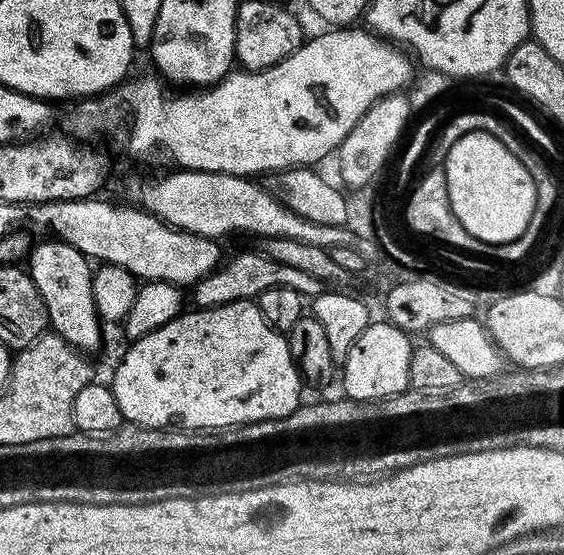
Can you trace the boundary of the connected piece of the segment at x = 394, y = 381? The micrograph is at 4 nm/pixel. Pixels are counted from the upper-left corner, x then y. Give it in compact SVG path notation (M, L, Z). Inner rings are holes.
M372 322L352 342L346 359L340 364L340 380L347 397L352 400L375 400L400 394L410 388L410 363L415 345L410 344L411 337L404 330L389 322Z

